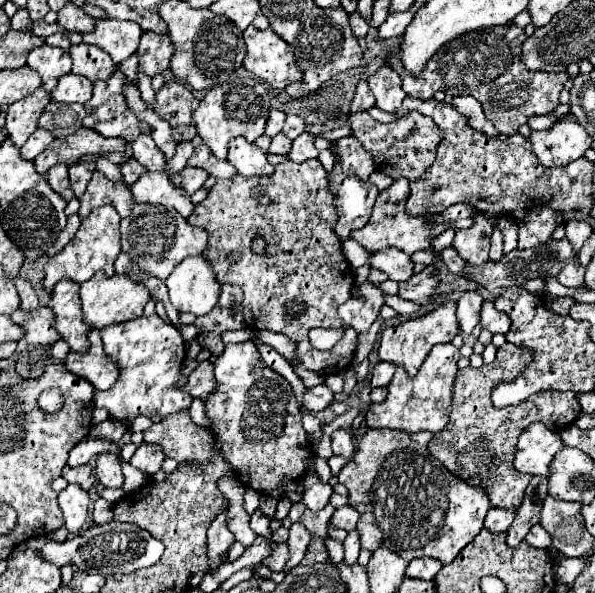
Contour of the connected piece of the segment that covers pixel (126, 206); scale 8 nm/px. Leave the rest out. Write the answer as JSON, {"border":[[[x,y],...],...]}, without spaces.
{"border":[[[94,171],[86,187],[86,193],[80,197],[78,215],[86,219],[94,207],[102,207],[102,205],[114,205],[118,215],[126,217],[134,205],[134,199],[130,187],[124,181],[110,181],[100,171]]]}

